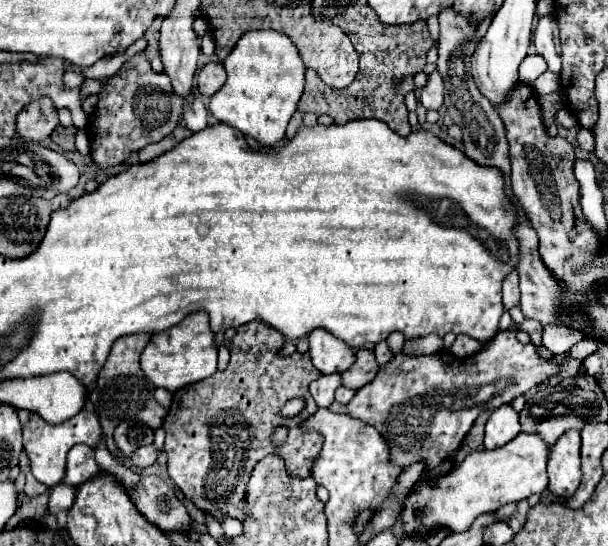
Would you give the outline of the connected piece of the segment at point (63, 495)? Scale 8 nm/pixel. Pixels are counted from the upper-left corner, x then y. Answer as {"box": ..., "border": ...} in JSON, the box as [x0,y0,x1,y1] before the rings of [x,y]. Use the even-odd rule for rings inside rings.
{"box":[48,484,76,514],"border":[[[70,484],[54,486],[54,488],[50,490],[48,510],[50,510],[52,514],[58,514],[60,510],[68,510],[68,508],[74,504],[74,498],[76,498],[76,486],[70,486]]]}

